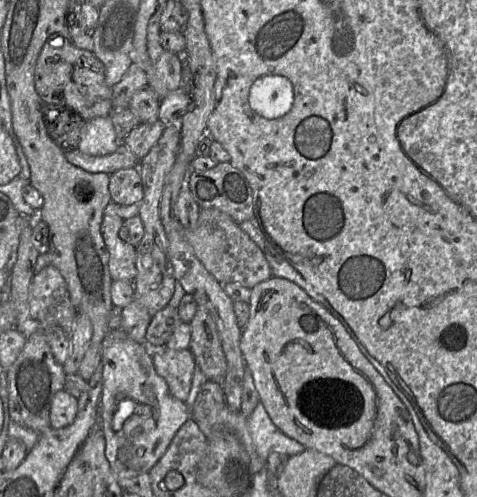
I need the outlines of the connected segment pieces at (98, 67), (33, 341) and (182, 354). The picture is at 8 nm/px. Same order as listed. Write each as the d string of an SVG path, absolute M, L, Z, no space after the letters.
M51 37L43 45L34 69L34 85L45 104L66 106L85 121L109 117L113 107L113 89L105 80L105 66L93 52L77 48L64 37Z
M36 331L26 336L25 345L14 363L6 370L7 405L10 419L37 432L50 427L50 411L54 396L64 389L66 373L60 365L45 335Z
M167 347L151 348L155 370L167 383L173 397L182 402L188 398L195 360L190 350L174 350Z

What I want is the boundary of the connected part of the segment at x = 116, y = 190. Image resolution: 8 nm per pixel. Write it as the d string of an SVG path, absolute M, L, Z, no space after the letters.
M138 167L121 169L109 175L109 192L113 202L131 205L142 201L143 185Z

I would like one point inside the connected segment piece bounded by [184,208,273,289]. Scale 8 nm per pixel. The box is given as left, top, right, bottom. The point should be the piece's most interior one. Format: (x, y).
(226, 251)

